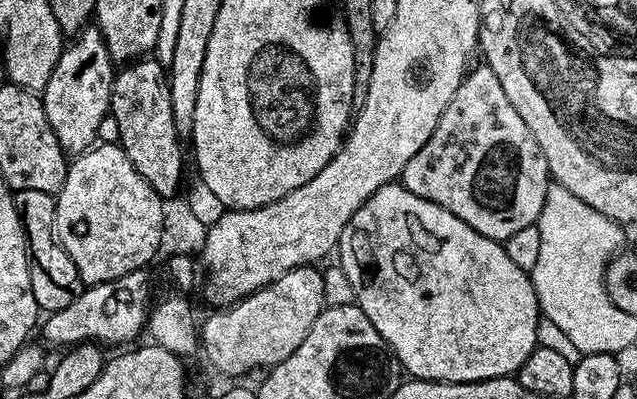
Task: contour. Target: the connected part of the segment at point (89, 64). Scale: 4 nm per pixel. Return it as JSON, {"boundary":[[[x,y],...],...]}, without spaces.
{"boundary":[[[96,24],[86,25],[62,48],[55,63],[55,71],[48,75],[40,94],[47,111],[47,123],[51,123],[51,131],[55,131],[55,139],[59,139],[66,154],[80,155],[86,149],[93,148],[98,140],[97,132],[100,131],[101,124],[105,117],[107,121],[110,116],[109,104],[115,76],[115,63]]]}

